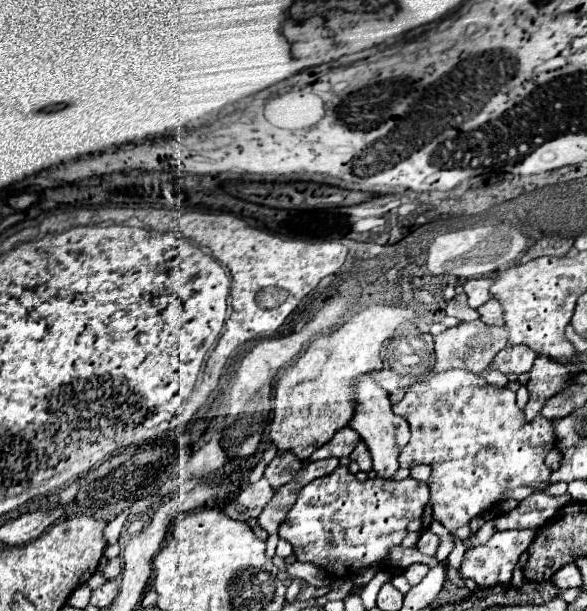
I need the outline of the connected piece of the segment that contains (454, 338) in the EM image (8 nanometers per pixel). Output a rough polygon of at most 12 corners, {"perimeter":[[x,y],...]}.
{"perimeter":[[480,319],[434,337],[436,363],[482,373],[508,345],[504,327]]}

